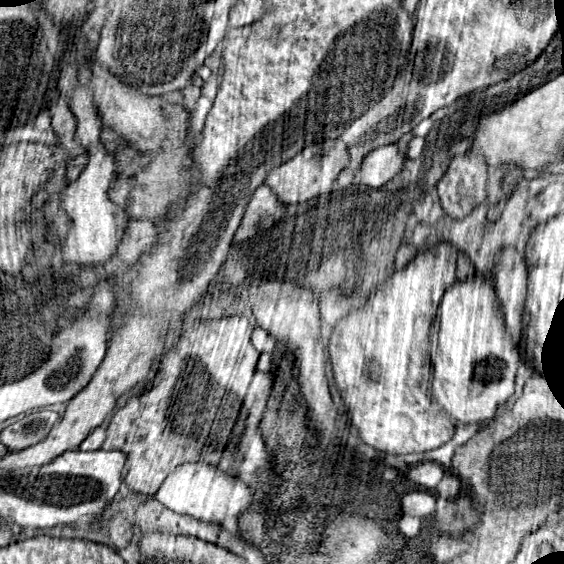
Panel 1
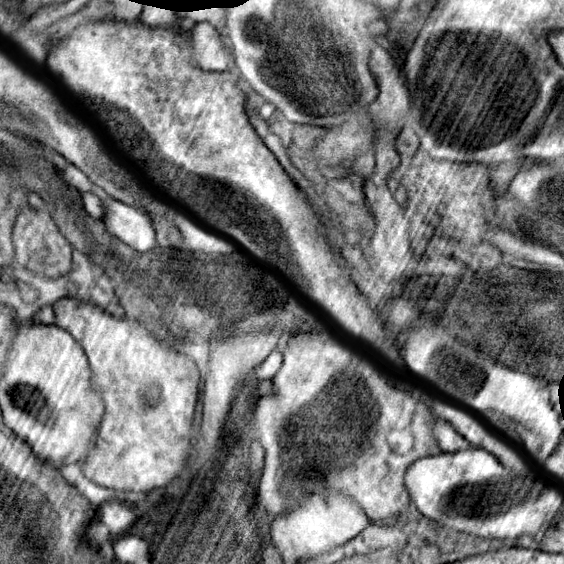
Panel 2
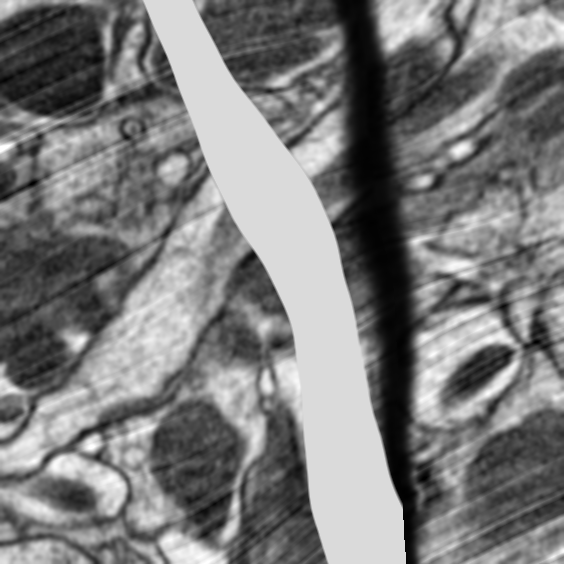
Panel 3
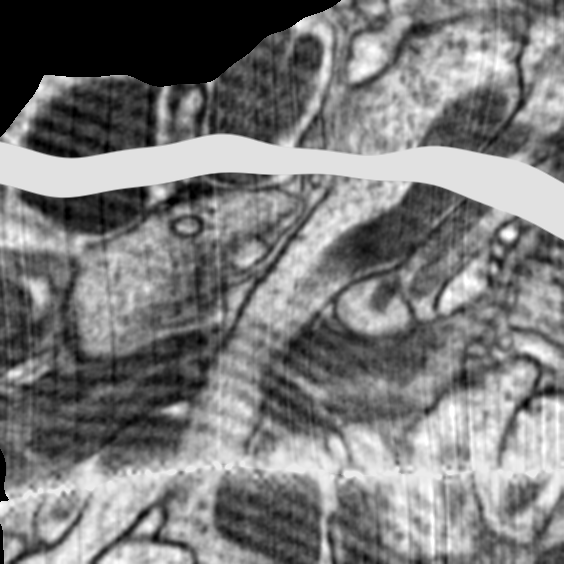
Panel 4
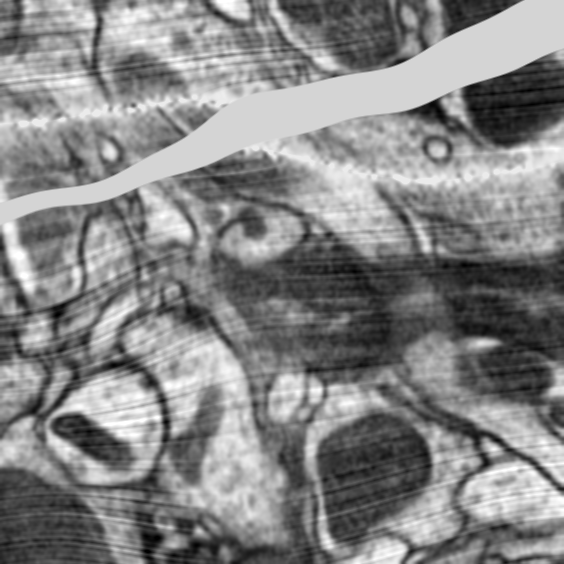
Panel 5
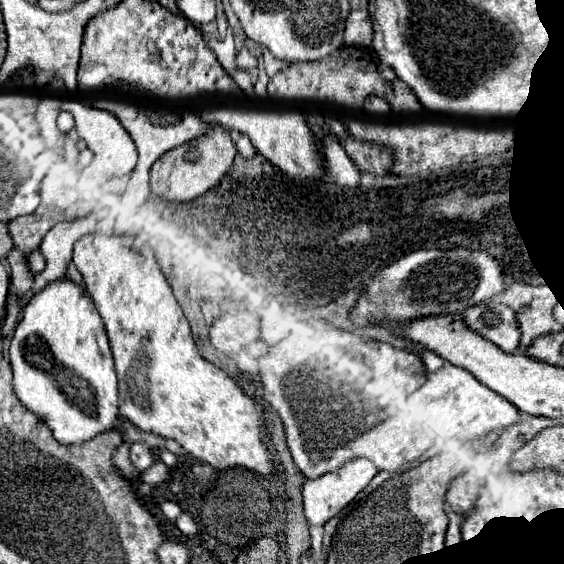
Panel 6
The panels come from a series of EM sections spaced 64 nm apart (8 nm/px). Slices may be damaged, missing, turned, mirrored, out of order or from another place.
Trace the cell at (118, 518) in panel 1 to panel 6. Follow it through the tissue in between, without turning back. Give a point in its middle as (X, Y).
(463, 490)

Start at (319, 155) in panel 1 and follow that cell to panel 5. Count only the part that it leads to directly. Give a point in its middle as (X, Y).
(268, 230)

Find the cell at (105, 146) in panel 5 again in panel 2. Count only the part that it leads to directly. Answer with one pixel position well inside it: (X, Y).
(78, 179)

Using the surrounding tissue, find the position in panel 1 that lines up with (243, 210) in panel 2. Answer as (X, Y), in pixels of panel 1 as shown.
(249, 156)

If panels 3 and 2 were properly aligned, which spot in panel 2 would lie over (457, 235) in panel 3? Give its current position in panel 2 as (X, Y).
(61, 257)

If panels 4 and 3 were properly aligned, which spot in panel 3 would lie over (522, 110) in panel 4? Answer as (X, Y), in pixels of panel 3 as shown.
(459, 61)

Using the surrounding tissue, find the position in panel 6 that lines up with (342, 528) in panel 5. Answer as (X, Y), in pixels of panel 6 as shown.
(313, 446)

